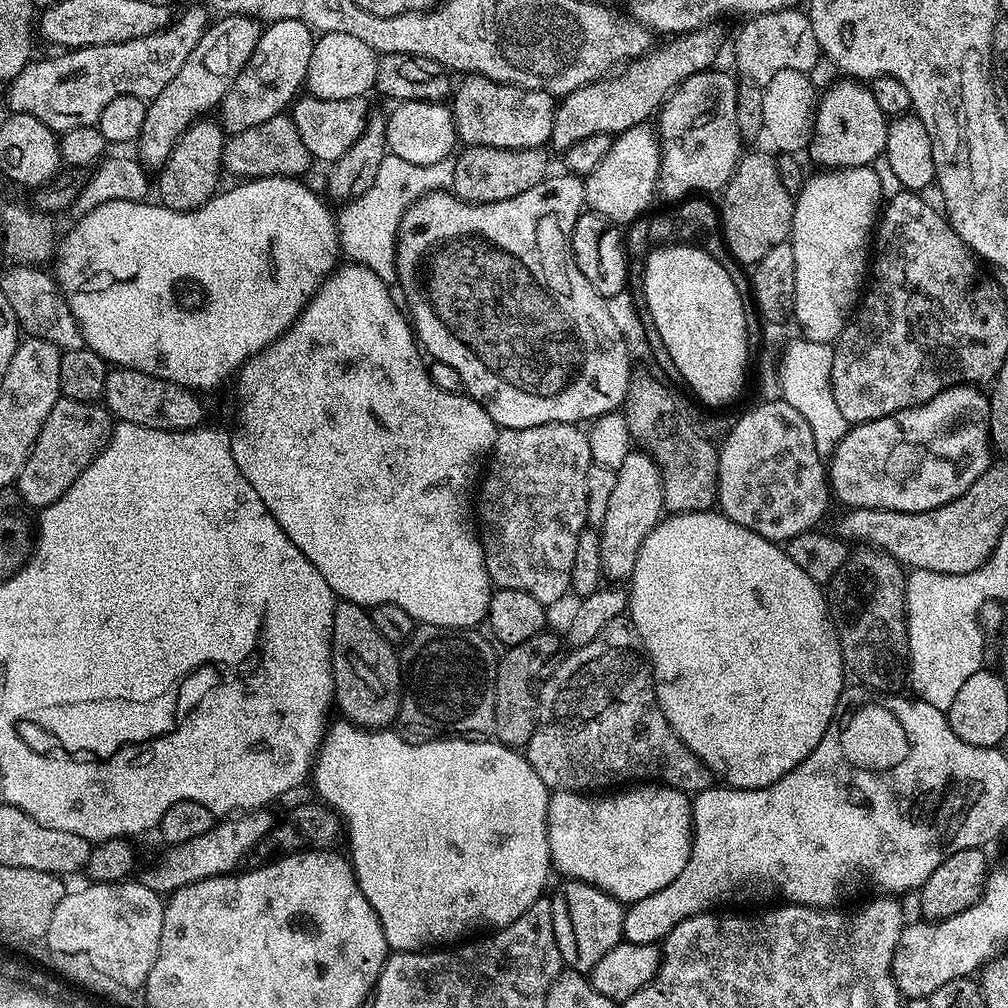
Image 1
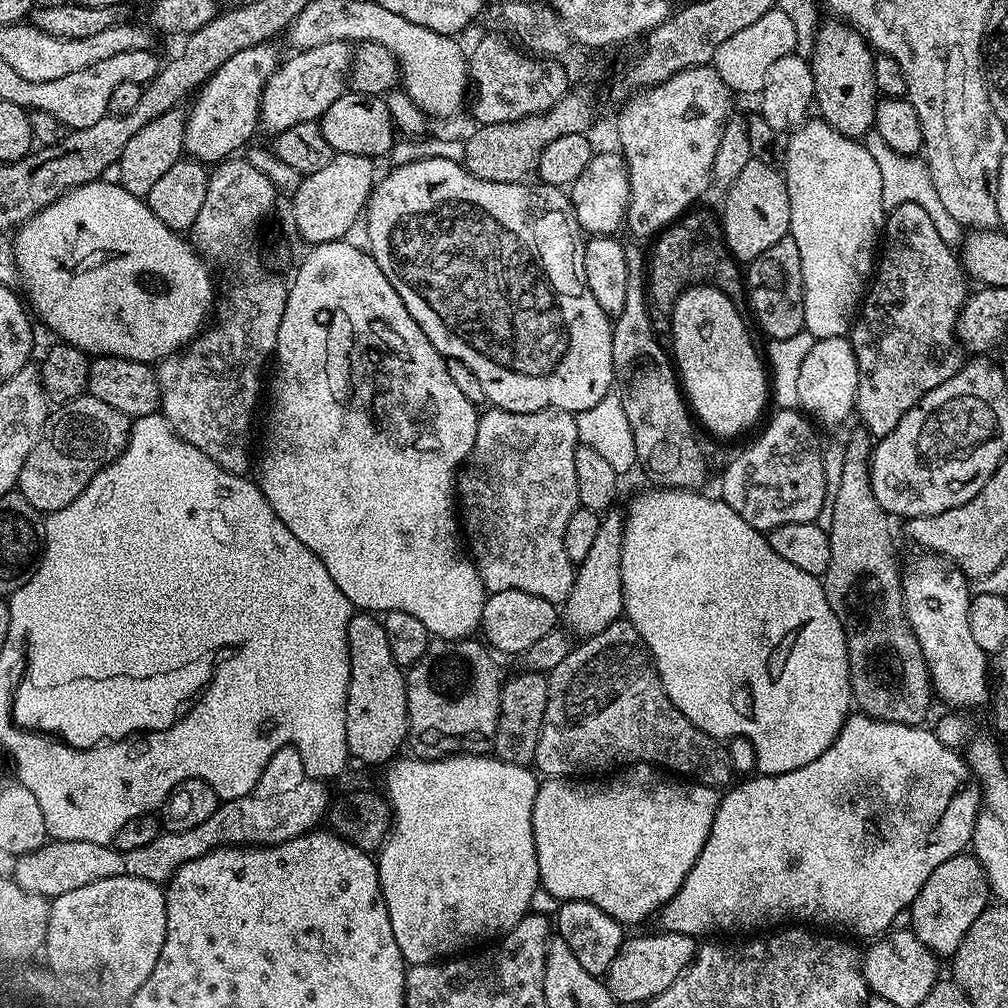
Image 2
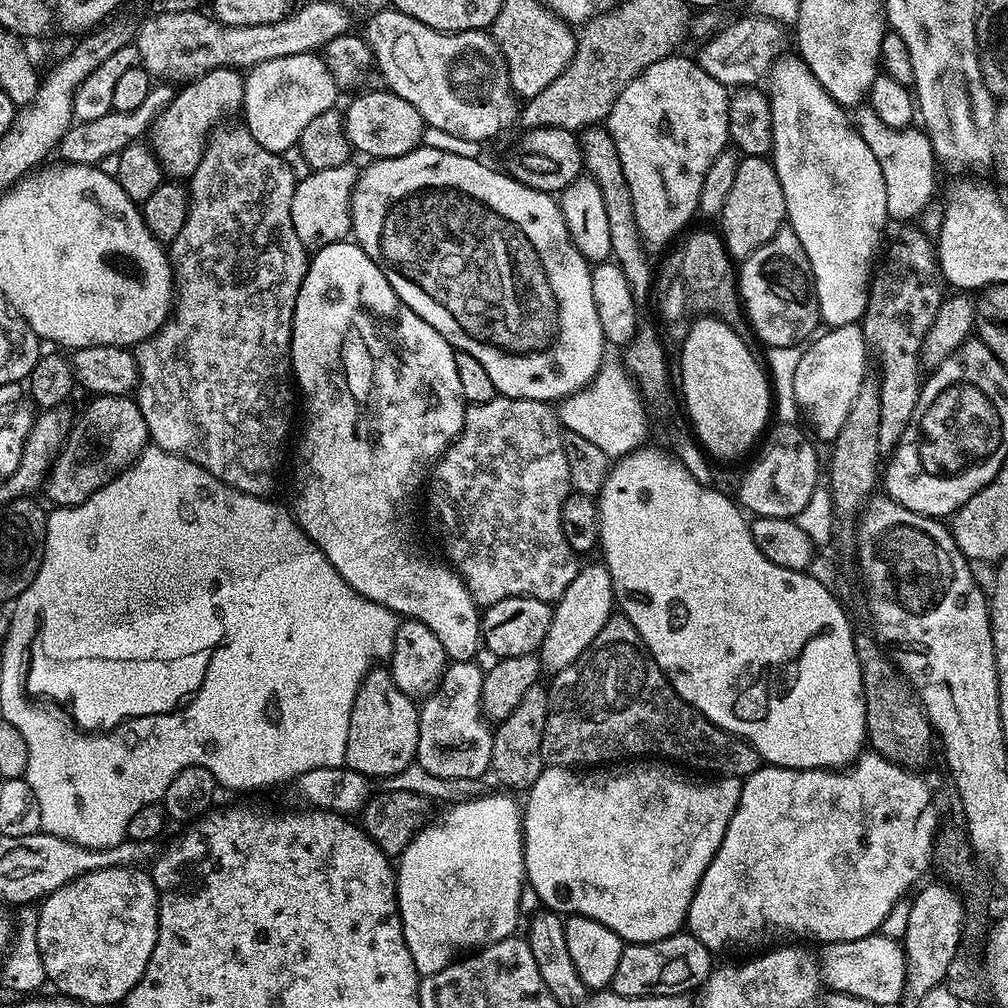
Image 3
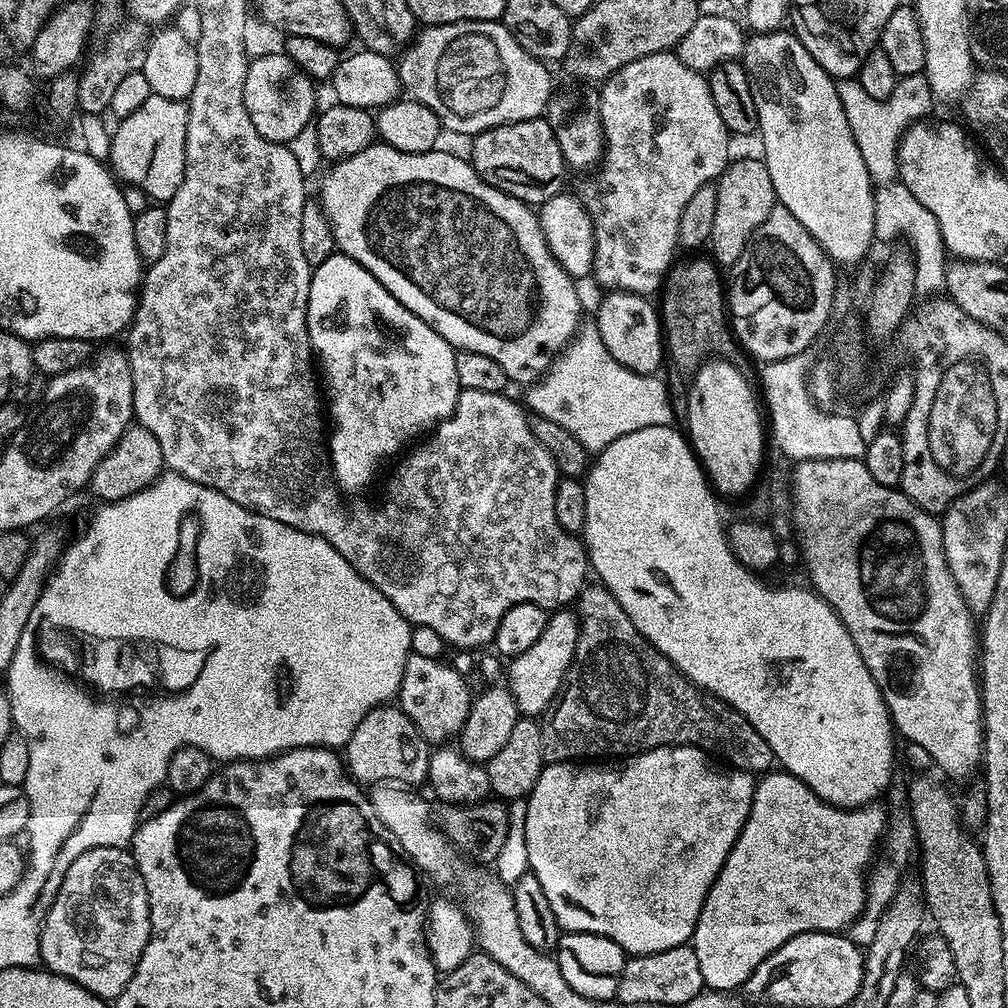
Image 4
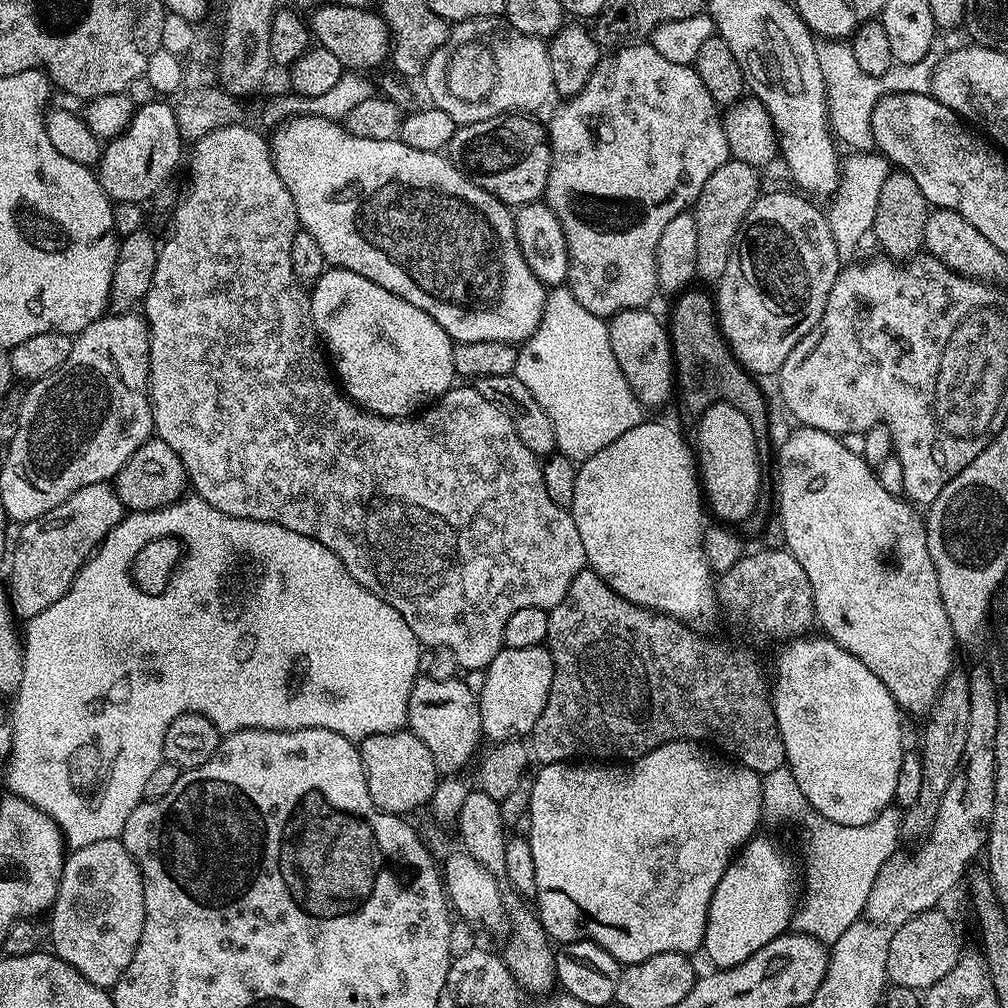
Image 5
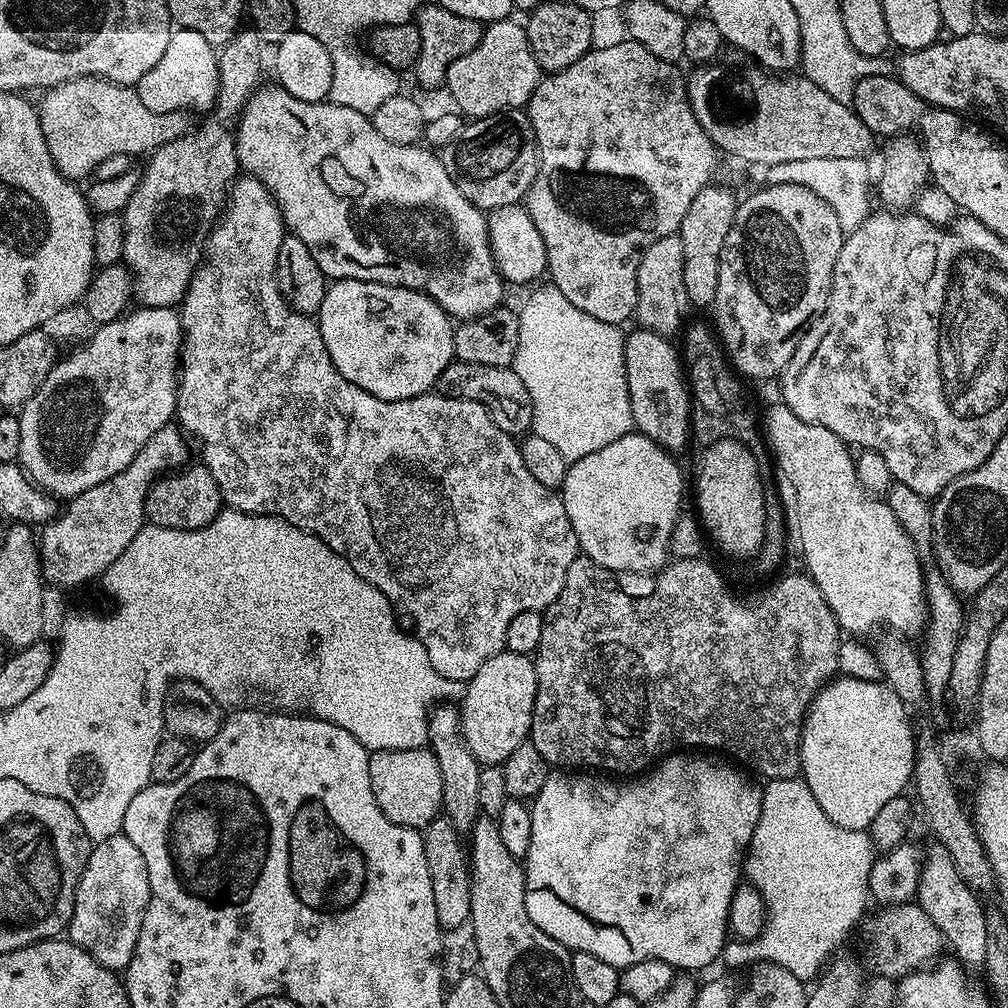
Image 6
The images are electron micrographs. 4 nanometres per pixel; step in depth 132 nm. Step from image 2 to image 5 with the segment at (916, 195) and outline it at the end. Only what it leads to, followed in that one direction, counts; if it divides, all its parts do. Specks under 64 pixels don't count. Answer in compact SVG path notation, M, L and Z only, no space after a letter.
M942 32L936 35L934 42L931 43L931 50L926 54L926 58L921 62L914 63L893 63L891 70L881 76L866 74L862 66L855 61L854 52L851 45L843 41L822 40L816 45L816 53L818 54L818 66L821 67L823 84L826 86L827 102L828 102L828 121L832 127L833 135L844 145L850 147L848 149L856 152L871 151L875 144L873 142L873 114L874 106L882 97L888 96L890 93L929 93L932 89L934 70L937 69L938 63L956 47L959 47L957 33Z

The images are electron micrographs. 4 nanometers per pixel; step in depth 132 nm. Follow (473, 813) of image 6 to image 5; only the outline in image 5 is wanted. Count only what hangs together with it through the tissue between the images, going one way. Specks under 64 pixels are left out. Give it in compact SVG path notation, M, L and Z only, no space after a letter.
M421 675L410 690L407 727L430 750L434 766L440 774L460 774L472 760L482 741L480 701L474 688L460 680L435 680Z

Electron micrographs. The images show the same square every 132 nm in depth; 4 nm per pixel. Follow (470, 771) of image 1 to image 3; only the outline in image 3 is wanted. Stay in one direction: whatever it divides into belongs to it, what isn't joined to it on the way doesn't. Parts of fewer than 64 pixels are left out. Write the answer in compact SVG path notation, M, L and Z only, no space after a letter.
M480 796L454 805L441 824L421 828L400 853L394 871L402 934L421 977L438 974L461 954L509 939L520 920L520 895L526 892L521 805L508 796Z

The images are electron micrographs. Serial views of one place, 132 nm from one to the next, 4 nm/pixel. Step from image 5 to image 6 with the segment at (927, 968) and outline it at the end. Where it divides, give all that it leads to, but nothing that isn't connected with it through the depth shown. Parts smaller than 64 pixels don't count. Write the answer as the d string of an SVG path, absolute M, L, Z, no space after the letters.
M894 904L881 907L879 911L868 924L868 952L876 967L873 969L879 975L899 981L902 976L929 967L941 955L942 937L938 926L934 926L930 914L926 914L926 910L922 910L919 904Z

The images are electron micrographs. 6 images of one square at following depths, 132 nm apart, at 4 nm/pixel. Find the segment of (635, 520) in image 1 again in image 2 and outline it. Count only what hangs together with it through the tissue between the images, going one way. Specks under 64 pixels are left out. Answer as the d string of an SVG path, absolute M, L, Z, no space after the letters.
M609 510L603 513L600 525L598 526L598 535L596 537L596 541L594 541L592 548L588 553L586 553L586 558L583 562L578 565L575 569L574 575L572 577L572 589L570 590L570 594L568 595L568 599L564 601L562 605L562 620L564 620L568 625L566 625L567 631L569 633L575 634L577 637L580 635L580 638L587 638L589 636L593 636L594 634L598 634L602 630L606 630L606 626L610 626L611 624L615 624L617 620L621 619L623 610L624 610L624 595L622 594L622 570L620 567L622 566L622 538L624 537L624 518L625 513L623 511L616 512L617 510Z

